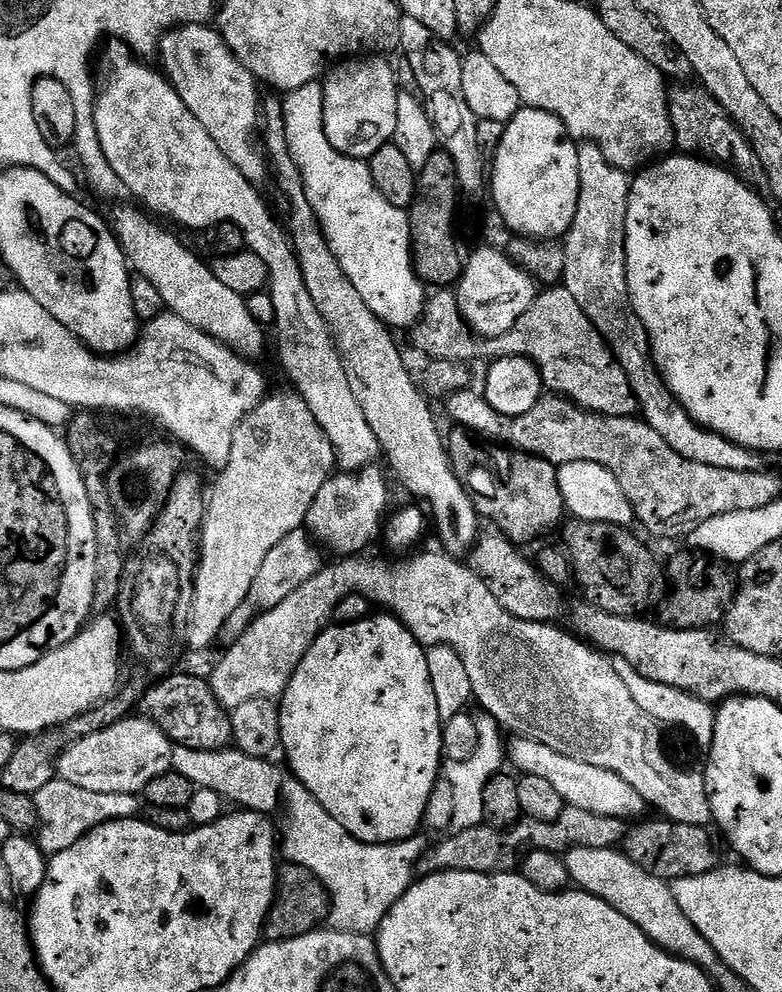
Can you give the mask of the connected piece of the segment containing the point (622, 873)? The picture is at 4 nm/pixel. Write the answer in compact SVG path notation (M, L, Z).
M569 848L564 856L564 865L568 871L569 881L579 891L588 892L591 896L598 897L602 902L614 906L614 910L618 910L618 914L630 918L630 922L634 922L634 926L638 926L638 930L642 930L642 934L649 936L664 951L681 958L689 955L688 932L690 936L690 925L686 914L682 914L682 906L678 906L675 891L670 887L669 881L659 880L646 874L646 870L642 870L637 864L630 862L630 858L616 848L603 848L602 850Z

